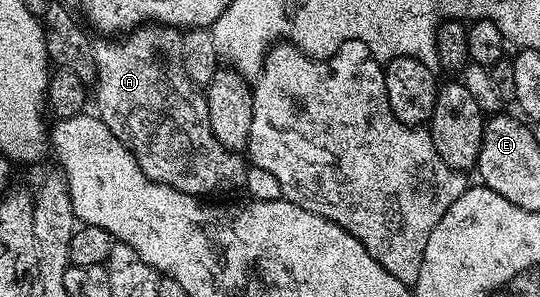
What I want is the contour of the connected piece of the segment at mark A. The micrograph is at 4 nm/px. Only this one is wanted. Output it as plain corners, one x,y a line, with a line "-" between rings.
143,25
121,37
102,37
94,43
94,56
96,57
96,88
98,87
98,108
96,114
99,119
116,133
116,137
121,143
130,150
136,157
140,169
152,181
168,185
177,191
183,191
189,195
199,197
218,197
221,191
234,191
245,188
247,160
239,152
226,151
220,141
216,141
216,133
212,133
212,125
208,121
208,105
206,104
205,94
191,82
188,73
184,69
184,49
182,48
183,32
176,27
164,27
161,25

